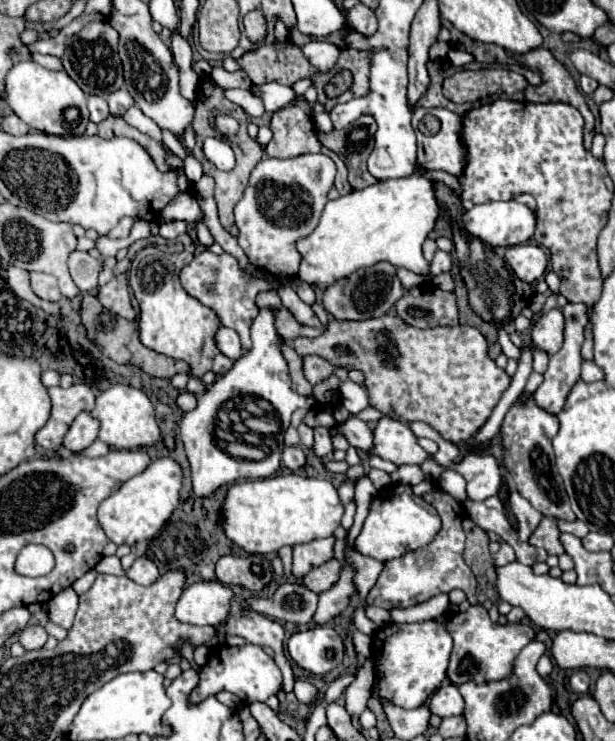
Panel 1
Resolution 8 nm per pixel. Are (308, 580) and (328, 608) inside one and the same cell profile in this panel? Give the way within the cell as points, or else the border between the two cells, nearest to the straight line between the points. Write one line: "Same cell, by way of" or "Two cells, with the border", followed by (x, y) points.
Two cells, with the border (318, 595), (321, 594), (321, 592), (325, 592), (325, 590), (329, 590), (329, 588), (332, 588), (339, 581), (343, 565)

